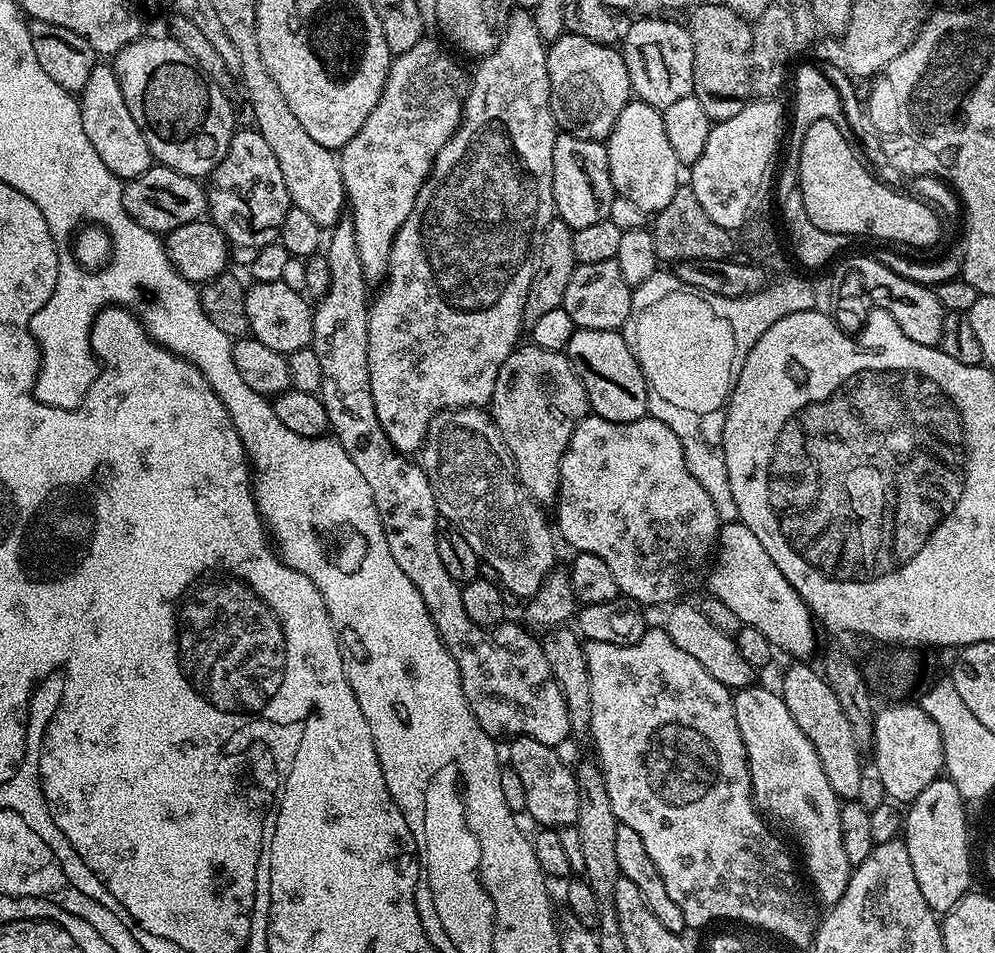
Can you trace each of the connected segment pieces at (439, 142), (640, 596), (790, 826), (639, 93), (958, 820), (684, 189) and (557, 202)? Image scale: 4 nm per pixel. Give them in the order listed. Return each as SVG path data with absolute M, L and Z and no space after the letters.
M431 38L419 40L411 50L406 50L406 54L402 54L393 59L390 70L388 71L388 77L386 78L386 86L382 90L378 106L374 106L374 110L370 110L370 118L366 118L366 122L362 122L362 130L358 130L358 134L354 134L354 138L350 138L350 142L346 142L346 146L339 149L338 159L340 169L342 170L346 204L350 209L350 219L354 222L354 242L358 242L358 258L362 258L364 277L369 282L375 282L375 280L383 281L387 277L390 250L394 246L394 238L398 234L402 222L406 222L410 210L414 210L414 198L418 198L418 190L422 186L422 182L430 174L432 164L438 158L442 146L446 146L446 142L450 142L450 138L456 133L456 128L459 126L460 119L464 113L464 103L468 97L469 87L469 73L464 73L463 66L438 41L431 40Z
M589 414L580 420L574 430L574 434L570 438L570 442L566 446L566 450L562 454L562 462L560 463L560 490L557 492L554 501L555 508L556 520L554 516L554 528L558 533L559 539L563 543L565 540L572 547L572 550L576 552L598 554L598 558L602 558L602 562L606 562L606 566L610 566L610 574L614 574L614 582L618 582L621 593L627 599L635 600L641 606L649 606L648 604L664 604L663 606L668 606L673 602L679 601L683 597L680 595L695 582L696 571L704 563L704 567L709 563L710 557L713 555L718 543L722 527L710 494L702 488L701 483L687 469L683 446L679 442L678 437L675 436L674 430L670 426L663 424L662 421L651 418L635 420L634 422L610 422L601 416Z
M741 688L732 697L734 702L734 714L738 722L738 730L742 734L742 742L746 746L746 758L748 759L748 773L752 783L752 799L756 801L756 807L769 821L781 824L790 835L796 839L800 852L804 855L802 868L812 879L816 892L824 906L831 906L842 898L846 890L848 880L852 876L853 865L850 858L846 858L846 849L842 847L842 822L840 821L840 797L830 790L830 782L826 782L826 774L822 771L822 762L810 746L810 738L802 734L798 722L794 722L794 714L786 706L783 696L779 691L768 688Z
M636 18L631 22L632 25L627 25L626 31L622 36L622 51L624 54L624 61L626 62L626 74L630 74L630 86L632 87L632 95L637 100L646 102L650 106L654 106L658 109L664 109L666 106L672 105L674 102L678 102L678 98L686 98L692 95L692 87L694 86L694 42L692 36L689 34L687 27L683 23L675 24L675 19L672 18Z
M941 778L930 782L907 808L902 820L902 839L914 865L918 890L922 890L922 898L926 898L933 912L943 914L967 896L973 887L972 856L968 853L970 823L964 816L964 800L952 780Z
M682 186L670 198L670 202L661 212L655 213L653 222L650 224L652 241L657 257L661 261L672 260L726 260L733 255L733 233L727 228L718 226L706 210L702 210L702 202L694 194L691 186Z
M567 134L557 135L554 142L554 186L552 197L555 215L565 220L572 229L594 226L610 214L610 202L614 202L616 188L610 178L608 145L599 140L583 140Z

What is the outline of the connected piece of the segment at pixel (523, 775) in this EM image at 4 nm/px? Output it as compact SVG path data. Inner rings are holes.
M517 736L511 741L506 752L507 763L518 774L522 787L526 790L526 806L524 812L537 820L540 828L557 830L575 825L578 818L578 786L576 773L571 767L564 765L556 748L546 746L529 736Z

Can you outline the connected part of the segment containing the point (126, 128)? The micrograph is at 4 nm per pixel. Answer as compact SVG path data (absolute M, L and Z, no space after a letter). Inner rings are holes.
M96 63L94 70L90 70L90 78L86 78L86 86L79 92L78 99L82 130L86 130L86 138L90 138L90 146L94 146L98 158L106 162L106 170L110 170L122 182L127 182L153 167L150 146L146 146L146 138L142 138L138 122L134 122L134 118L130 118L130 110L126 110L126 98L122 98L122 86L118 86L116 70L111 63Z

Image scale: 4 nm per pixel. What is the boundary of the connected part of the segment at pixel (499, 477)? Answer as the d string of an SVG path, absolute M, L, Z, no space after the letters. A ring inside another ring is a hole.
M450 408L447 412L439 412L424 436L424 447L418 453L418 463L432 487L437 513L443 519L445 516L447 523L461 532L466 542L470 542L481 561L496 571L495 579L516 596L531 598L535 595L544 579L557 567L558 540L549 517L548 520L544 517L545 509L522 486L516 464L491 415L484 408Z

